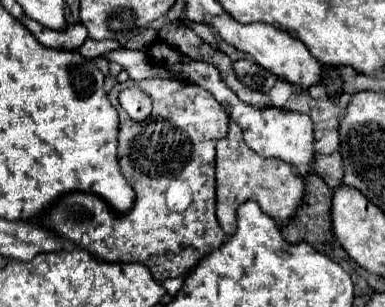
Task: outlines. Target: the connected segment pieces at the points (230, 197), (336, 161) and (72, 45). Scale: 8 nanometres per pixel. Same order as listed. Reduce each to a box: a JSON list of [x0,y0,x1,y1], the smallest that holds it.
[[216,124,302,236],[312,152,342,188],[20,16,88,50]]

